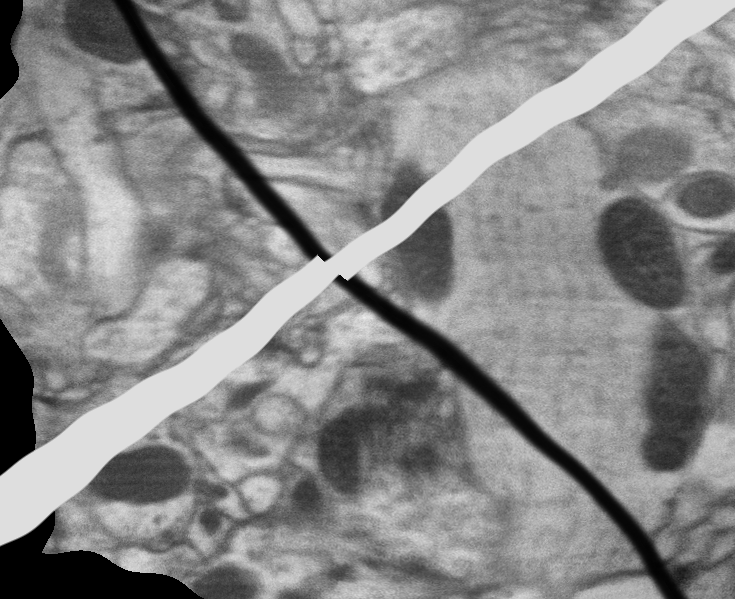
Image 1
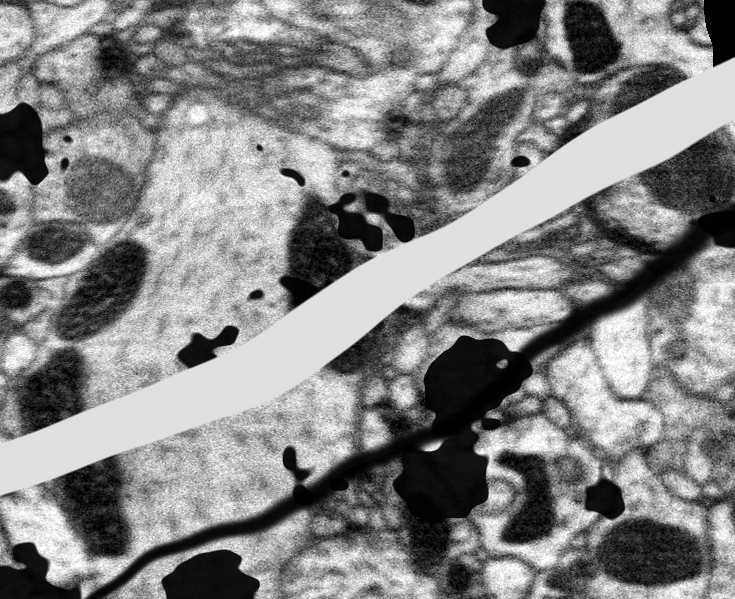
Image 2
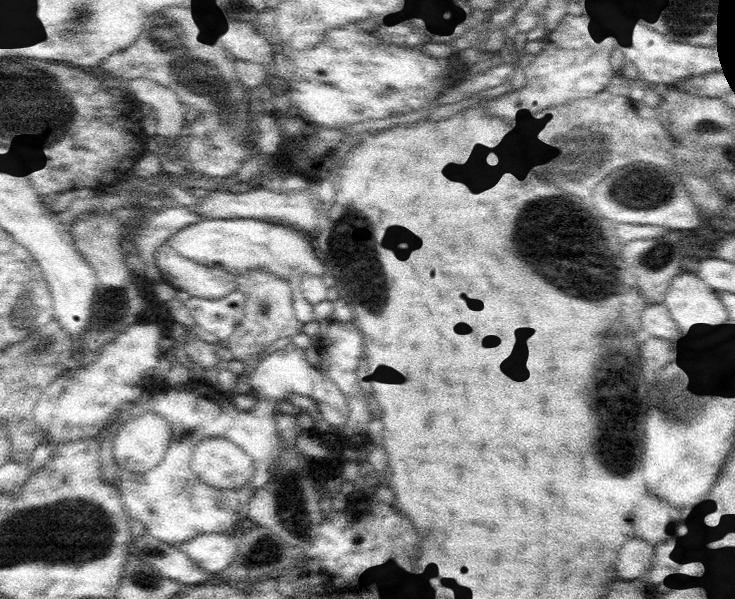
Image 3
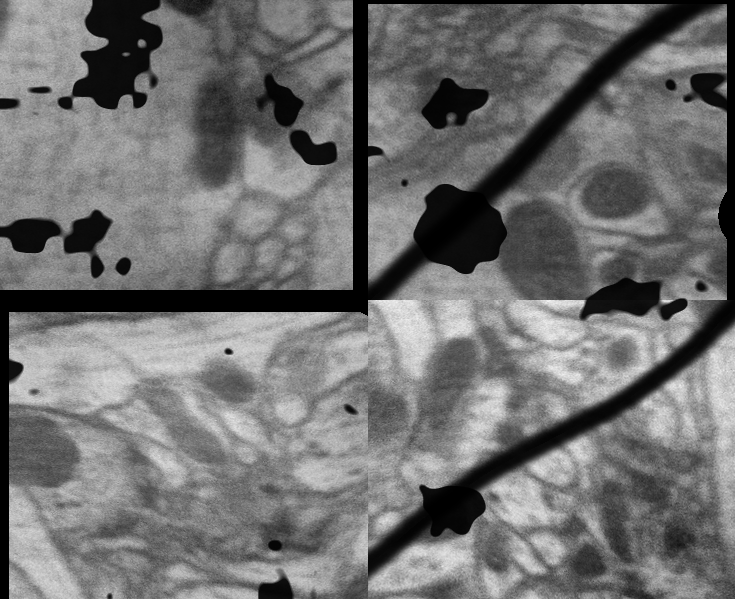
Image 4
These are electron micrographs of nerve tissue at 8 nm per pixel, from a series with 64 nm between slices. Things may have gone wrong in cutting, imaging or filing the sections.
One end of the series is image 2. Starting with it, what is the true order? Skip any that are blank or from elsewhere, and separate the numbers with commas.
2, 1, 3, 4

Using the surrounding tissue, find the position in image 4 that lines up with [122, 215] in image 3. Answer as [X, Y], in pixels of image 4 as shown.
[128, 559]

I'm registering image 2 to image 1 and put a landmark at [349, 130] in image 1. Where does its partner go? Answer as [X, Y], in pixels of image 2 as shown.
[383, 187]

